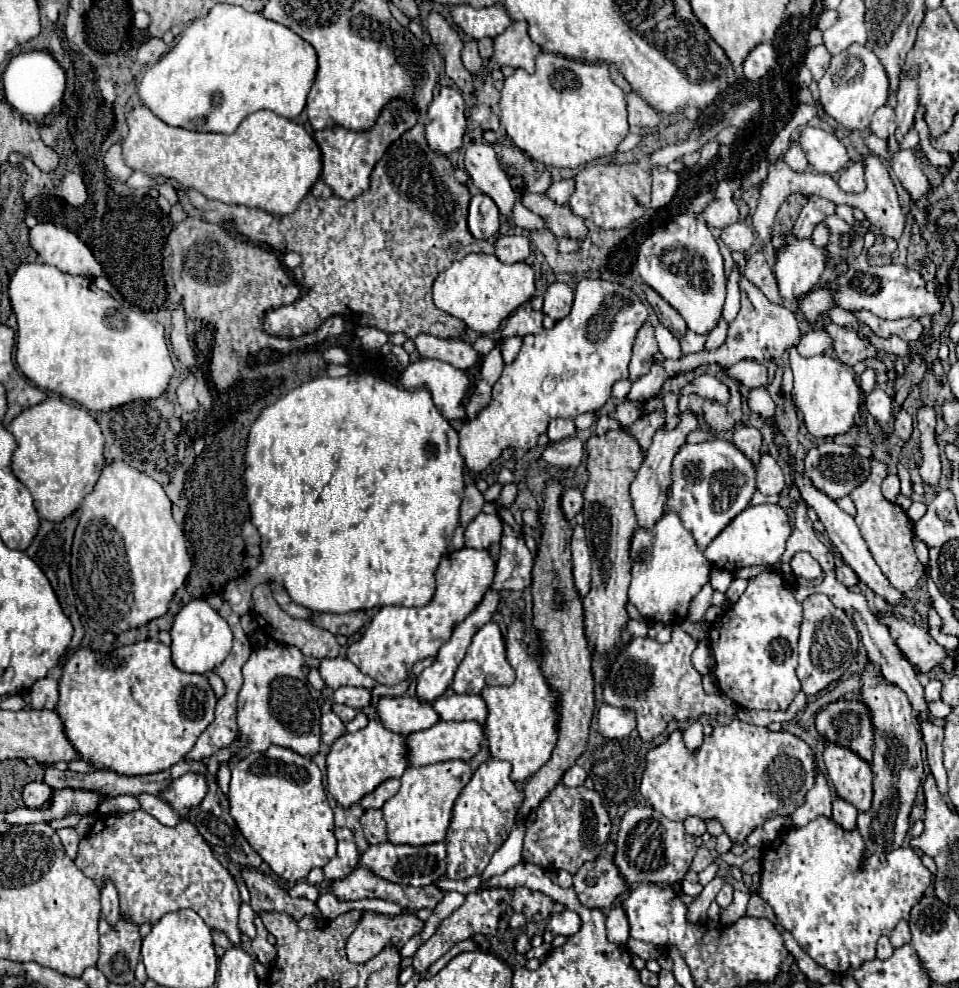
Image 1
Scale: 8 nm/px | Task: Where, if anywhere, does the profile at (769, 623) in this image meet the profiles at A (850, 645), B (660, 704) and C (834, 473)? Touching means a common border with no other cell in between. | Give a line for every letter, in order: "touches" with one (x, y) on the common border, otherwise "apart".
A: touches (797, 648)
B: touches (730, 698)
C: apart

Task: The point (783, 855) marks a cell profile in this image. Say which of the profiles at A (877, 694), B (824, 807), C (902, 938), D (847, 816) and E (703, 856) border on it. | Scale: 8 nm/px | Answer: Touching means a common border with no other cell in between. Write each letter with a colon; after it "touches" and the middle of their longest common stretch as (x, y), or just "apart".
A: touches (862, 837)
B: touches (811, 820)
C: touches (896, 924)
D: touches (841, 825)
E: apart

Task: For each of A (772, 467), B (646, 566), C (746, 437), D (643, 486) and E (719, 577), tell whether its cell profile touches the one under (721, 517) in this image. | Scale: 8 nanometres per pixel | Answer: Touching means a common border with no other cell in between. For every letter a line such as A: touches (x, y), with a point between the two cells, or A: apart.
A: touches (755, 477)
B: touches (685, 528)
C: touches (743, 453)
D: touches (671, 475)
E: apart

